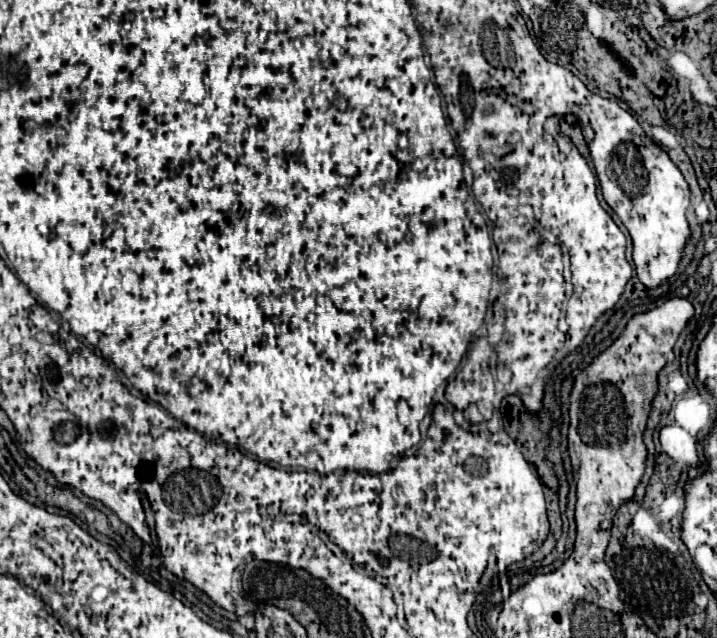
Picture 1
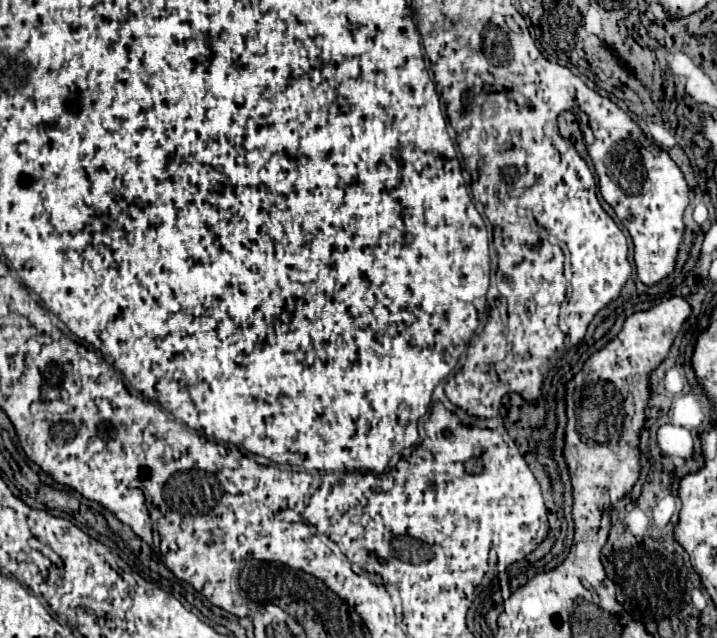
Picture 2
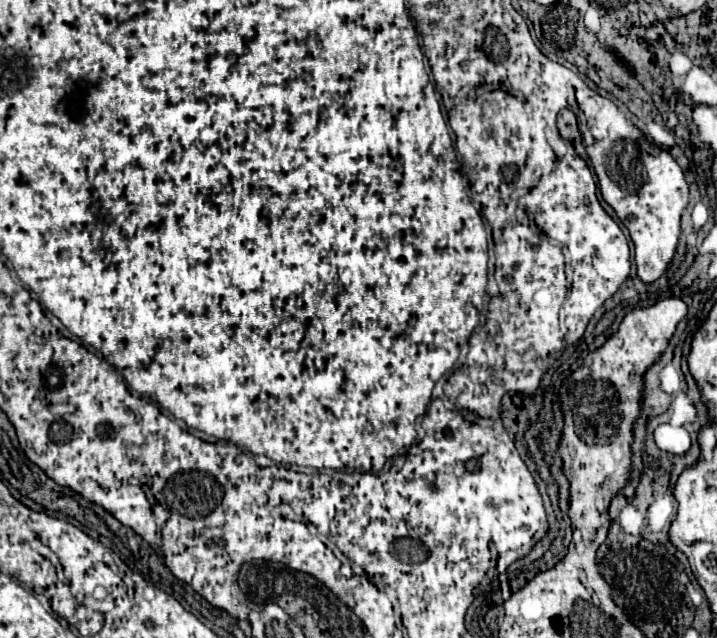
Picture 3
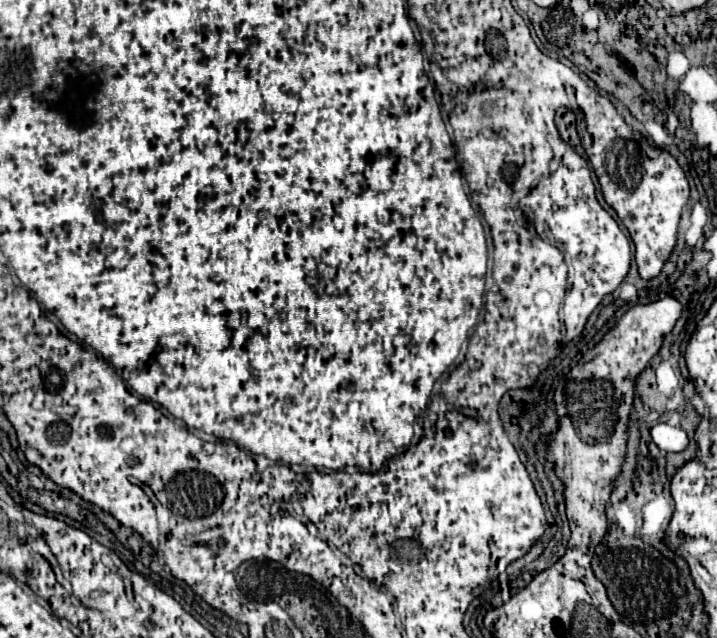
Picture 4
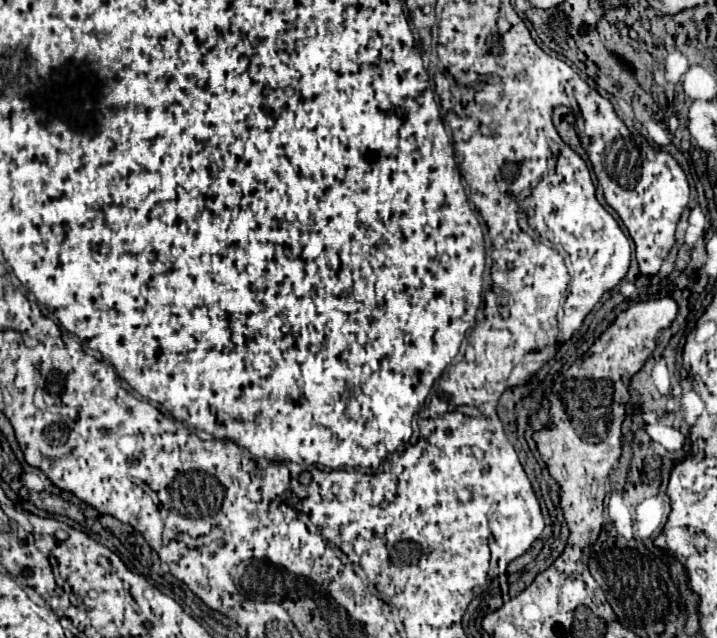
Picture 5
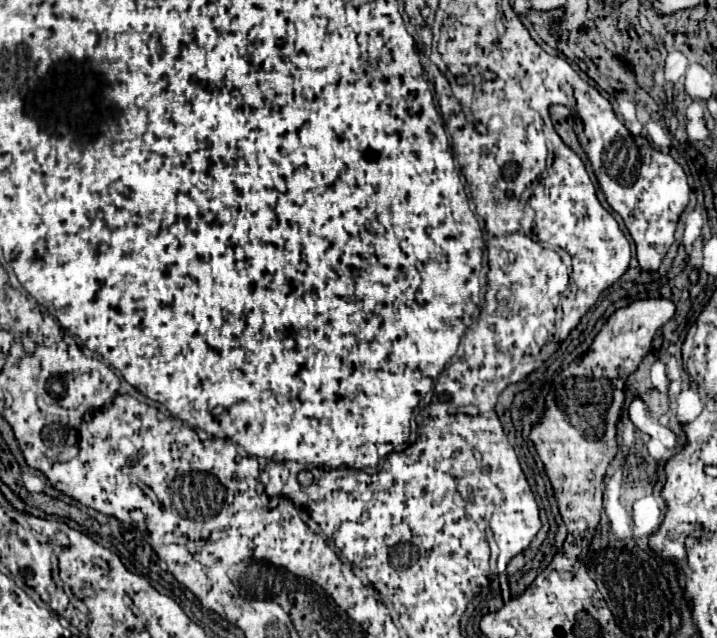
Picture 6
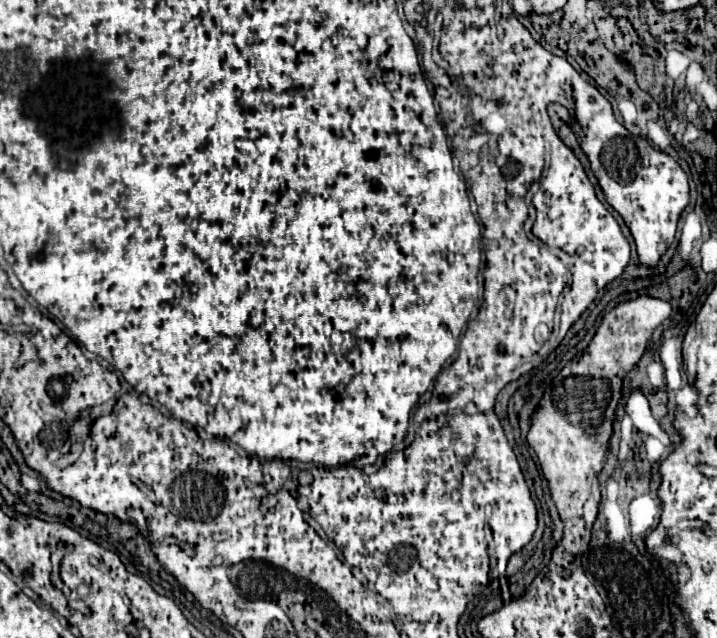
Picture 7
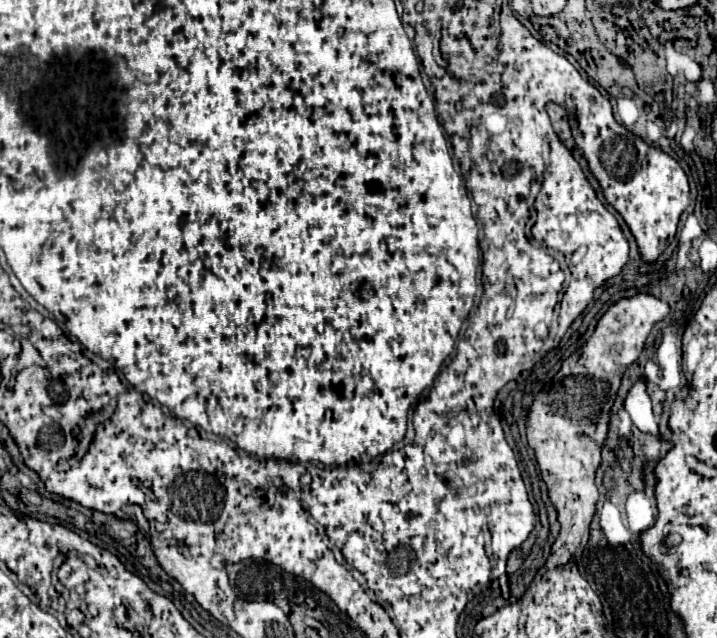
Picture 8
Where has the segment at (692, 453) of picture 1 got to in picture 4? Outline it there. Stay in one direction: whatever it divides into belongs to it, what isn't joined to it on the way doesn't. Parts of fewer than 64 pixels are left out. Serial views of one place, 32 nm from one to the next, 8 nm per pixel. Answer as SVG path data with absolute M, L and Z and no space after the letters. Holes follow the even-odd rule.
M656 424L652 430L652 440L658 444L658 448L666 452L682 452L688 448L688 434L682 428L674 428L670 424Z

